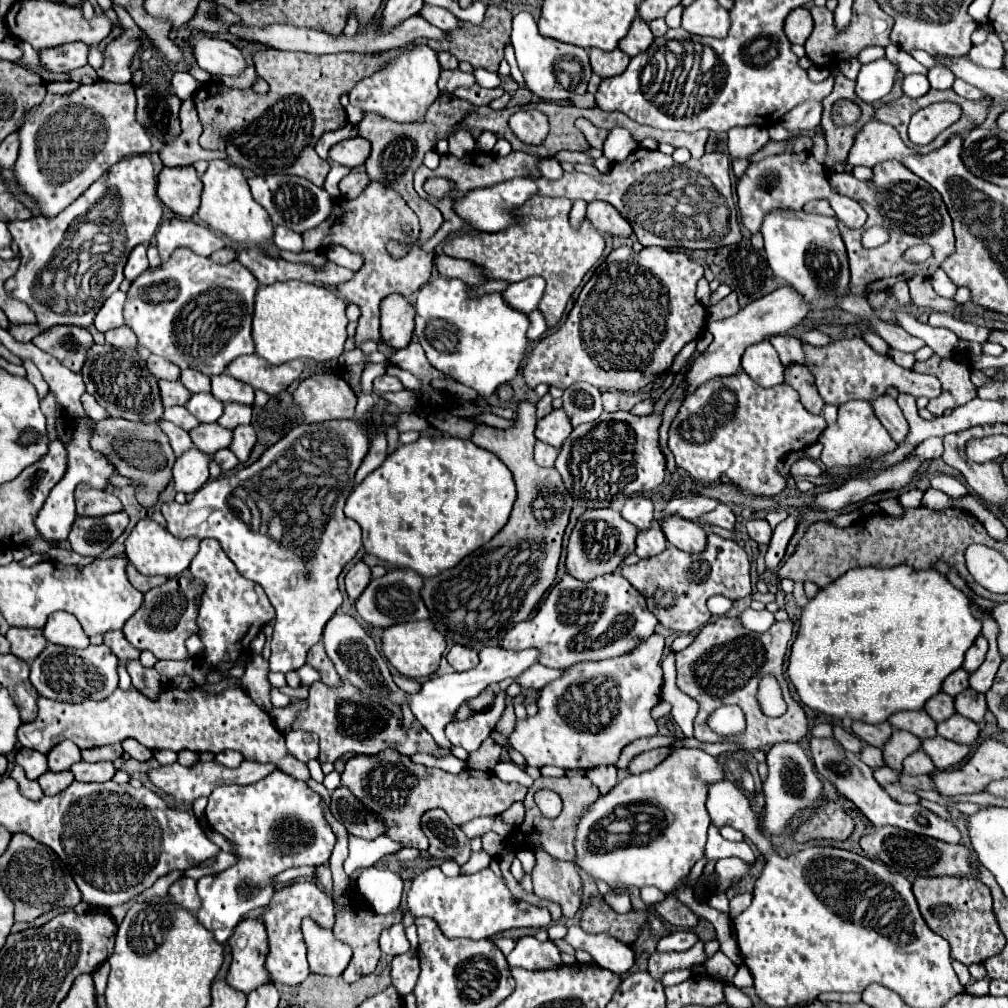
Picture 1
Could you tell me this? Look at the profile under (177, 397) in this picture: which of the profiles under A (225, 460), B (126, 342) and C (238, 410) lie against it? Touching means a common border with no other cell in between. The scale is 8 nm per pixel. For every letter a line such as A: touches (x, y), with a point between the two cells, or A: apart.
A: apart
B: apart
C: apart

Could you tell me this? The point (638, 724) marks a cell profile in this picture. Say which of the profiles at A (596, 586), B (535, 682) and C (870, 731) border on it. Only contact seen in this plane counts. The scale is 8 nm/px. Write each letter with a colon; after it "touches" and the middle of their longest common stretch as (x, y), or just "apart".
A: touches (611, 657)
B: touches (553, 680)
C: apart

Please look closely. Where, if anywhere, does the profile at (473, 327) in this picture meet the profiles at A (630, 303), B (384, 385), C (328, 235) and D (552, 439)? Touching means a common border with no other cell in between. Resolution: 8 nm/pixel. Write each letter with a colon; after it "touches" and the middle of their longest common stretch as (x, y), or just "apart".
A: touches (523, 361)
B: apart
C: touches (423, 285)
D: apart

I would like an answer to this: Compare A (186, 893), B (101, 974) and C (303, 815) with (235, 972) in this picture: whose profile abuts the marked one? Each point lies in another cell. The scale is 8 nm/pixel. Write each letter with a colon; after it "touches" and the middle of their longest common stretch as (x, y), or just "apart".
A: apart
B: apart
C: touches (233, 930)

